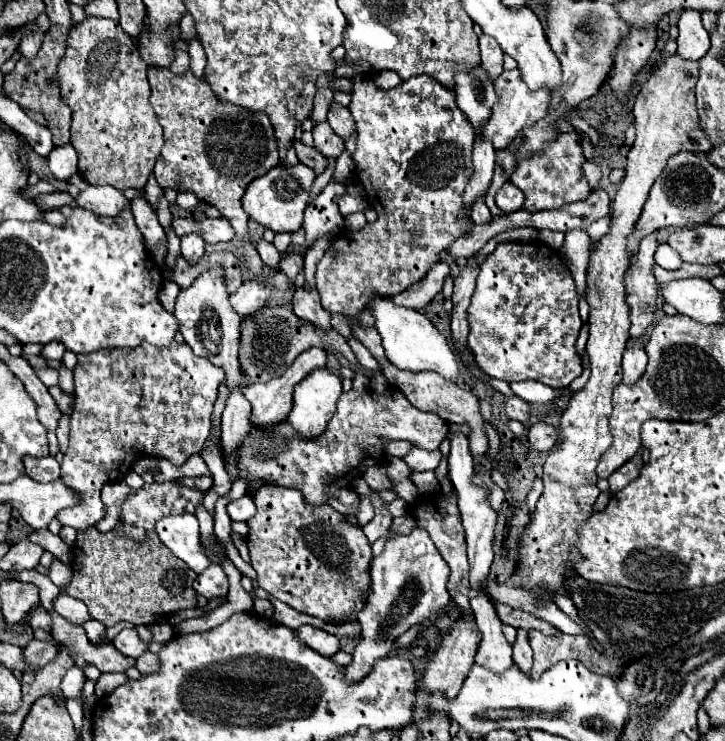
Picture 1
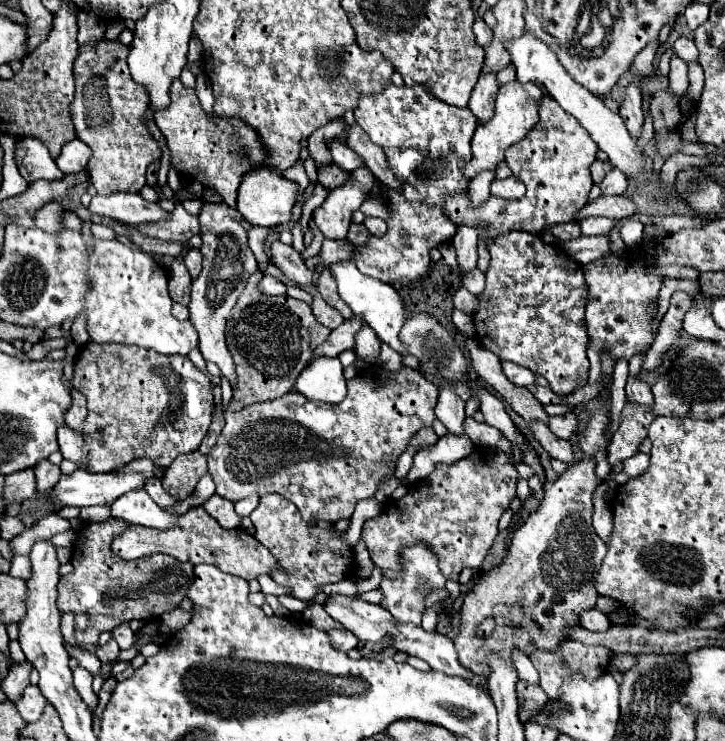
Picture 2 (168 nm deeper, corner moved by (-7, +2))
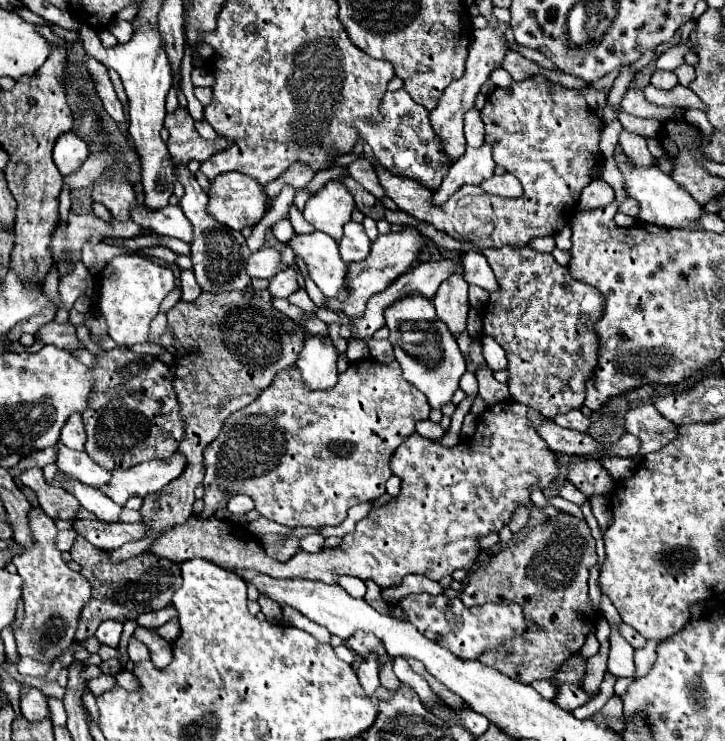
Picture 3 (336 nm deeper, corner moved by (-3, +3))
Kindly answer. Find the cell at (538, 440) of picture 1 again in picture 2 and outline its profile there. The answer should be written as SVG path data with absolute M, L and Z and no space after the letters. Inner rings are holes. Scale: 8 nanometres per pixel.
M567 412L563 416L553 416L551 422L549 422L549 428L555 436L567 440L573 434L573 430L577 430L577 424L579 424L577 416L573 412Z

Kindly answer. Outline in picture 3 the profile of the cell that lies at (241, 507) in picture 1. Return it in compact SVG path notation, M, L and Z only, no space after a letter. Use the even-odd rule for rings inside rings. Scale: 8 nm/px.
M235 495L235 497L231 497L231 501L227 503L227 509L229 509L231 513L235 513L235 515L241 515L241 513L247 513L247 511L253 509L253 501L251 501L251 497L247 497L247 495Z

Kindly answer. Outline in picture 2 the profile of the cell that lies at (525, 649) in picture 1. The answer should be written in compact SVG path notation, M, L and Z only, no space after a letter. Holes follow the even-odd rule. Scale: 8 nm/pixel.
M523 680L517 682L517 694L519 694L519 720L525 724L531 720L531 714L535 710L541 710L541 706L547 702L547 694L541 686L531 686Z

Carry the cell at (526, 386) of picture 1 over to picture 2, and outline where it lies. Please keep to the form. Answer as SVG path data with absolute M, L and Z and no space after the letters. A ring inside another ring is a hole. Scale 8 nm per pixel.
M501 360L501 366L503 366L503 374L507 376L509 382L513 382L515 386L529 386L529 384L535 384L535 378L533 378L533 372L519 366L519 364L513 364L513 362L507 362L507 360Z

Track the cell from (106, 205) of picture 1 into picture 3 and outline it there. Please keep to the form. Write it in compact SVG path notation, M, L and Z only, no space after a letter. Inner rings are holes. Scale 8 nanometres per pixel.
M133 205L129 213L131 213L131 219L145 229L191 243L191 223L179 205L167 205L163 209L149 209L145 205Z

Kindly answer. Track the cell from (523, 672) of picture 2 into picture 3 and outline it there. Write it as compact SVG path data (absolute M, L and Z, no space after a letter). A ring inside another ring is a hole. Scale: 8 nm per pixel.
M541 679L541 681L533 681L531 687L533 687L537 693L541 693L545 699L551 699L551 701L555 699L555 689L551 687L549 681L543 681L543 679Z

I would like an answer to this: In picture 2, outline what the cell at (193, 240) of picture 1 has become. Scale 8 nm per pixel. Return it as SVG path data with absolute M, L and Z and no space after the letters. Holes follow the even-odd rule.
M191 248L191 250L187 252L187 256L185 256L185 266L187 266L191 278L195 280L195 278L199 276L199 272L201 272L201 252L199 252L197 248Z

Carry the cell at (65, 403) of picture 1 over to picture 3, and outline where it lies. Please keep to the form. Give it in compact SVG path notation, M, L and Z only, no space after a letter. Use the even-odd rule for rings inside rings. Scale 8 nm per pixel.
M73 413L67 423L61 429L61 441L71 447L81 451L85 445L85 429L83 429L83 421L81 421L81 413Z

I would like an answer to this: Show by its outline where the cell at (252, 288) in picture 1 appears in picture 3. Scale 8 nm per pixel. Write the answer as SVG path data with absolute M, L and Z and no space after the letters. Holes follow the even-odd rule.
M287 269L285 273L279 273L271 279L269 291L273 297L289 297L293 291L297 291L297 277L293 269Z

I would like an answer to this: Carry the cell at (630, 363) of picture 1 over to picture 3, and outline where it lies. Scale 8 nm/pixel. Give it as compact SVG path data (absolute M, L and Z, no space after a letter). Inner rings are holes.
M651 403L629 409L625 415L625 429L643 441L641 455L659 449L675 435L675 425L667 421Z

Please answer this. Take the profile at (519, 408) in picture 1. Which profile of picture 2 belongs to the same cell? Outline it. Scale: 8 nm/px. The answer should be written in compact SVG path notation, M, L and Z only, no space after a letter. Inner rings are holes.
M531 422L531 430L533 430L535 438L541 442L541 446L543 446L555 460L559 460L559 462L563 462L563 464L567 464L567 466L571 466L571 464L577 462L577 460L573 458L573 448L571 448L569 440L557 438L557 436L555 436L545 424L541 424L541 422Z

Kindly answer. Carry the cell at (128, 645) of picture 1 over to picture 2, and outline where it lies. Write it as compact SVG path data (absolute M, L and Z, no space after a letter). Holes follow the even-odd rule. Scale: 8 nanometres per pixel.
M127 622L119 624L119 626L117 626L117 630L113 630L113 632L111 632L111 636L115 638L115 642L119 644L119 648L121 648L121 650L127 650L127 648L133 644L133 630L129 628L129 624L127 624Z

